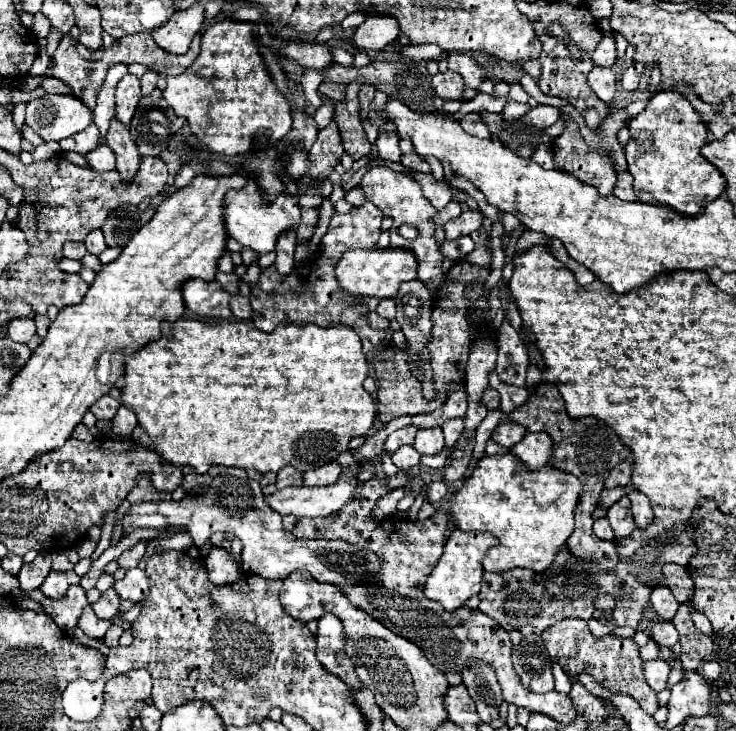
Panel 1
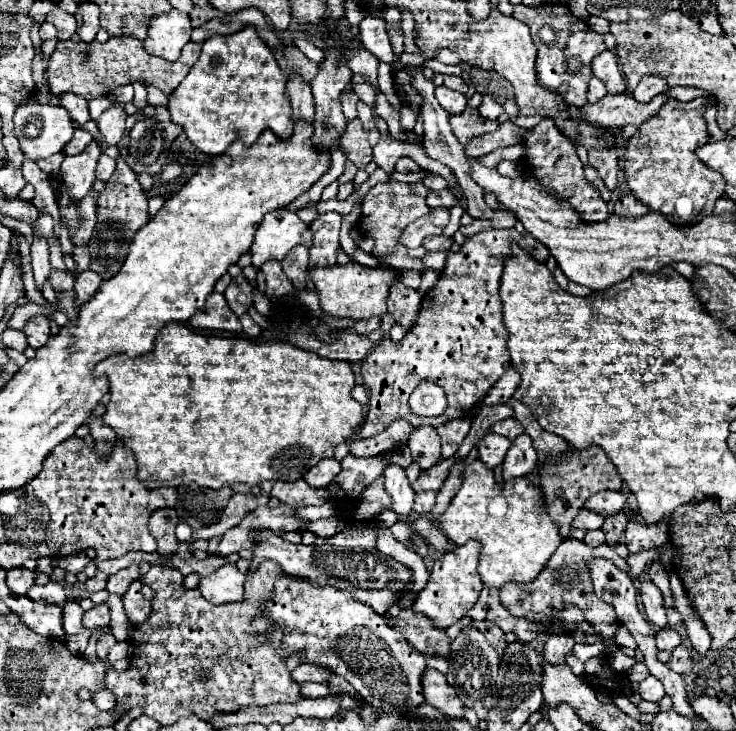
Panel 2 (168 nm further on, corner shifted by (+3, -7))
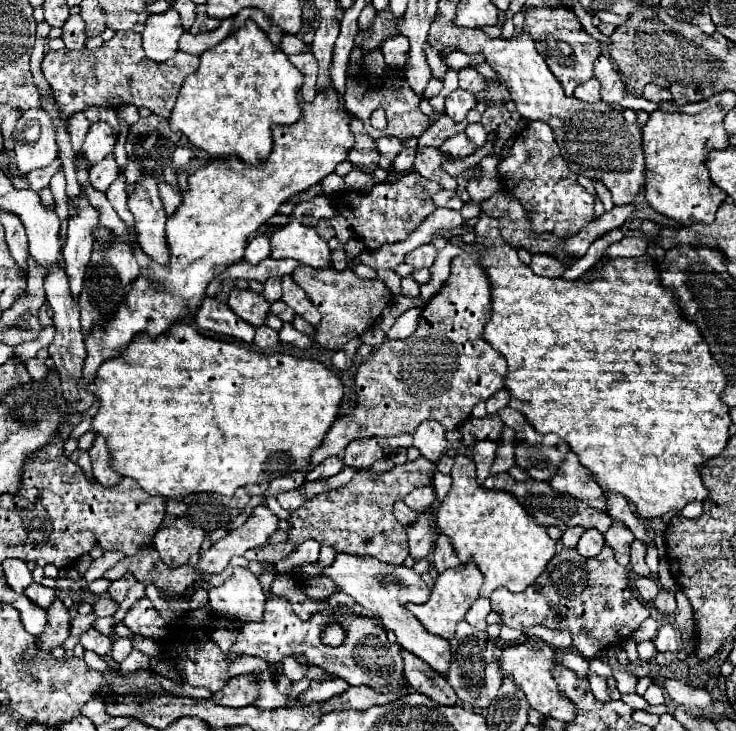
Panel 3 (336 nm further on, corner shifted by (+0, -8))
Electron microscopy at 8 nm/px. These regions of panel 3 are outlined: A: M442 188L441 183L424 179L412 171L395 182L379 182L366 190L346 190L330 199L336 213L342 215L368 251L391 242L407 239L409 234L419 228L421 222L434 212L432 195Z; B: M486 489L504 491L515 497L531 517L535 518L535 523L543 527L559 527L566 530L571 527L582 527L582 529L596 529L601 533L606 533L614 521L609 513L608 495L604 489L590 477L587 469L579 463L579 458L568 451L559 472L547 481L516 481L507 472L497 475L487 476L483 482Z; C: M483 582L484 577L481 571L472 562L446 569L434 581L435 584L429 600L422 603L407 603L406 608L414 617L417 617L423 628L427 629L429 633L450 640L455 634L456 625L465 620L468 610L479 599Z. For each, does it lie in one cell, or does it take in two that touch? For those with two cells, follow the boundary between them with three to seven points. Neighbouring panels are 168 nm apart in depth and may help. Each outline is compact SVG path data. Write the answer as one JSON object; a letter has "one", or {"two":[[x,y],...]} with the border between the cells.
{"A":"one","B":{"two":[[549,482],[556,490],[567,492],[571,496],[585,501],[591,507],[607,513]]},"C":"one"}

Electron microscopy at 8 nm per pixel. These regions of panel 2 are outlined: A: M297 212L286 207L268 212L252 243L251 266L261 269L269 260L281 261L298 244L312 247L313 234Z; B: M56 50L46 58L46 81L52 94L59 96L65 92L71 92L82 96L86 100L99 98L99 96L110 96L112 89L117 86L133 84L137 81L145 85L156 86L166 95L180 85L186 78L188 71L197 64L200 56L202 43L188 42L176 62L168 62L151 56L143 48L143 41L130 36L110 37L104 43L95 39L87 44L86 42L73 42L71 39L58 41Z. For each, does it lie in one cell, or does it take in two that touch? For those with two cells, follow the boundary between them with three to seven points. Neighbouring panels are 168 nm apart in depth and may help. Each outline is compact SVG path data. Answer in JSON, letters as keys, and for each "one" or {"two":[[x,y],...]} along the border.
{"A":"one","B":"one"}

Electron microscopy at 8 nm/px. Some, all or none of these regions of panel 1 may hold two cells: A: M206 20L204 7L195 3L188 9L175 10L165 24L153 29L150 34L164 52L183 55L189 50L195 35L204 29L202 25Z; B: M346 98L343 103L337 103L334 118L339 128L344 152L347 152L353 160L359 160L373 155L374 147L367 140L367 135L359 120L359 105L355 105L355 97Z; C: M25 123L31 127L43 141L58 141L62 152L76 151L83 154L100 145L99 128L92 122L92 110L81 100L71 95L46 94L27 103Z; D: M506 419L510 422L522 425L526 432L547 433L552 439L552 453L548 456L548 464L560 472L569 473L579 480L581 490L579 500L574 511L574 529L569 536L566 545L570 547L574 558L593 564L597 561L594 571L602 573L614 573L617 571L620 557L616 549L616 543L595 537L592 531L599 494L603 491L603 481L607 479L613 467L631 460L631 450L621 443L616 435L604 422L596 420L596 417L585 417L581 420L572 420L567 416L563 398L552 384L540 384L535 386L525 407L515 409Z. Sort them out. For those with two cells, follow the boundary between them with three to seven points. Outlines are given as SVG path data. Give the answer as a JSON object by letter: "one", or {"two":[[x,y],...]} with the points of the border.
{"A":"one","B":"one","C":{"two":[[91,121],[81,131],[67,136],[59,142]]},"D":"one"}

